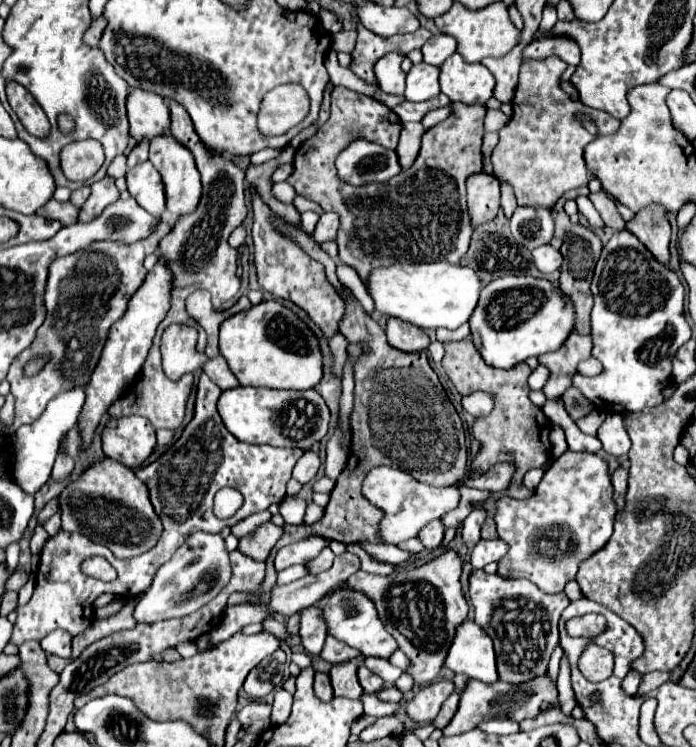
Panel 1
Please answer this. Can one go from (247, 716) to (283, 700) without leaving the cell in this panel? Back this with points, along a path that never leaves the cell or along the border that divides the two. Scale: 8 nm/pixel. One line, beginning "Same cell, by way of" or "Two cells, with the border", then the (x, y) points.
Two cells, with the border (270, 701), (272, 703), (272, 725)

